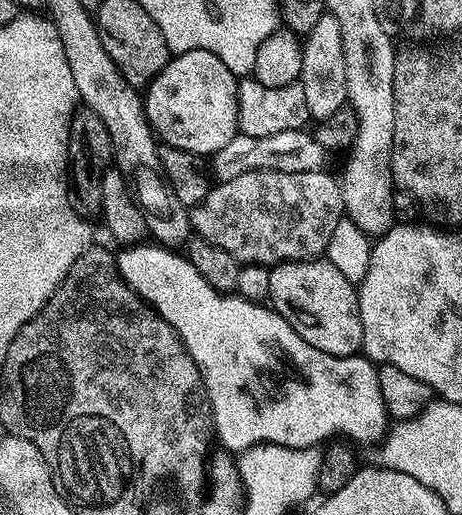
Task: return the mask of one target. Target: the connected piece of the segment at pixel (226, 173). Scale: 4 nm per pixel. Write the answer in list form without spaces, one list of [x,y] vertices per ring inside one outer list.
[[[308,129],[288,130],[287,132],[275,132],[271,136],[247,136],[238,133],[231,140],[231,144],[226,144],[224,148],[219,148],[219,152],[212,155],[211,174],[217,182],[235,180],[235,176],[243,176],[243,172],[255,172],[256,170],[274,170],[275,172],[311,172],[322,169],[321,157],[323,151],[318,144],[316,137],[312,133],[308,134]]]

